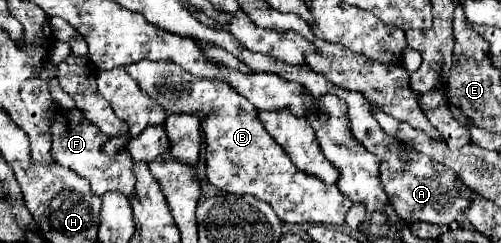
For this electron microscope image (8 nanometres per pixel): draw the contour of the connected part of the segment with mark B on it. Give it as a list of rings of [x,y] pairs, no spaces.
[[[141,60],[133,66],[127,66],[125,70],[167,112],[203,112],[207,116],[201,126],[207,138],[207,180],[213,186],[231,194],[251,194],[257,200],[271,204],[271,208],[283,222],[315,222],[339,226],[345,222],[345,214],[353,202],[349,202],[349,198],[345,198],[345,194],[341,194],[335,184],[327,186],[319,178],[313,178],[313,174],[297,170],[289,154],[285,154],[285,150],[281,150],[281,146],[277,146],[277,142],[265,132],[251,102],[237,94],[227,82],[193,78],[173,62]]]

